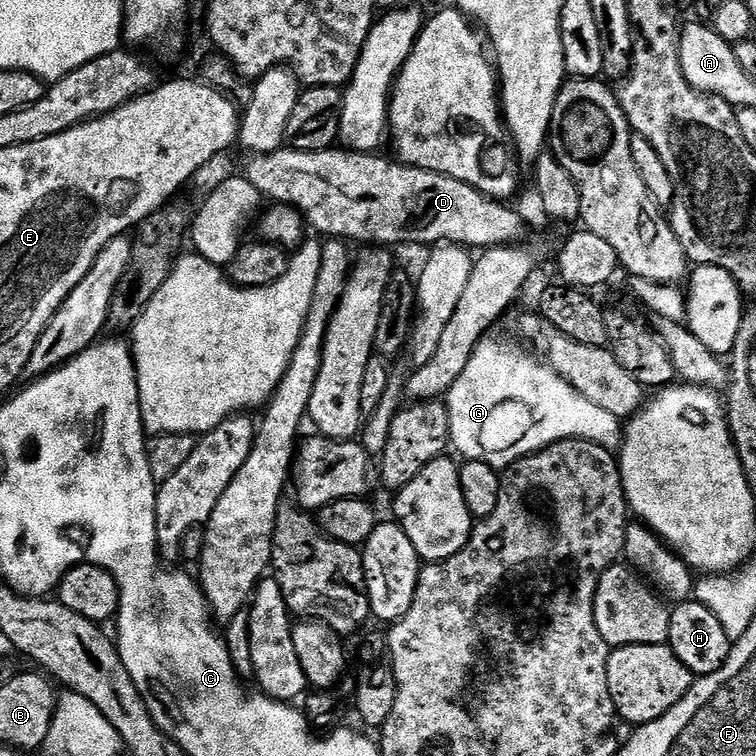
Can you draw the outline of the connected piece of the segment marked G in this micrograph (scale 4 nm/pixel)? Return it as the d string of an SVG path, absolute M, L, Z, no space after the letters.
M484 338L477 345L466 370L462 370L458 382L454 382L446 397L452 431L450 444L464 455L465 461L486 462L494 469L505 470L504 468L511 469L519 464L525 456L540 452L560 440L592 440L598 446L609 450L619 449L624 443L621 417L610 414L610 410L602 410L602 406L594 406L594 402L582 398L582 394L578 394L578 390L566 378L560 376L527 347L519 348L516 344L492 339Z

